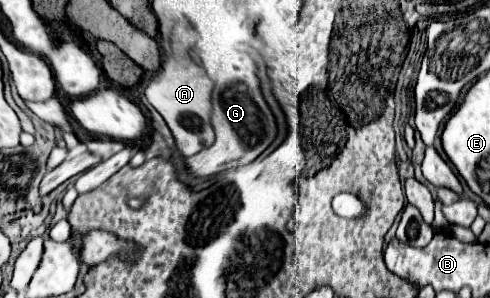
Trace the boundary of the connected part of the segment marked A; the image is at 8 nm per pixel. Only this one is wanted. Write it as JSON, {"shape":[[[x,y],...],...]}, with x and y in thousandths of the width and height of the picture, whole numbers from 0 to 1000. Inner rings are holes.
{"shape":[[[339,191],[339,205],[298,292],[298,332],[335,393],[355,453],[359,500],[376,527],[388,527],[437,480],[437,440],[429,419],[433,292],[437,279],[420,252],[420,238],[380,191]]]}

